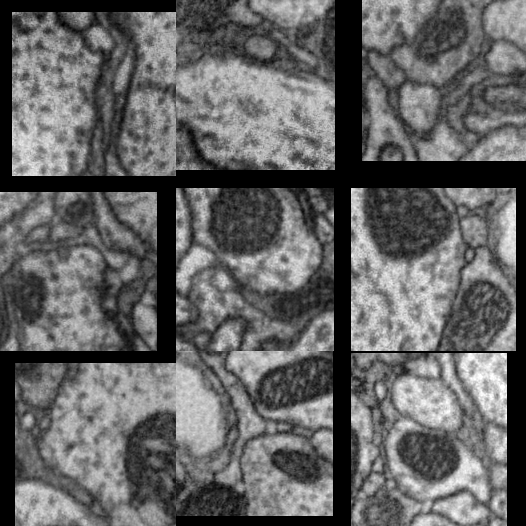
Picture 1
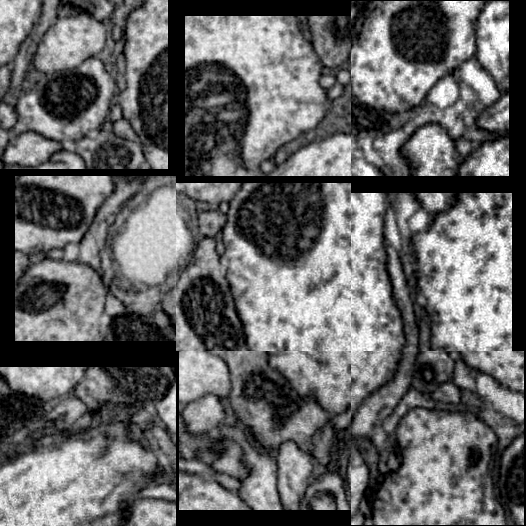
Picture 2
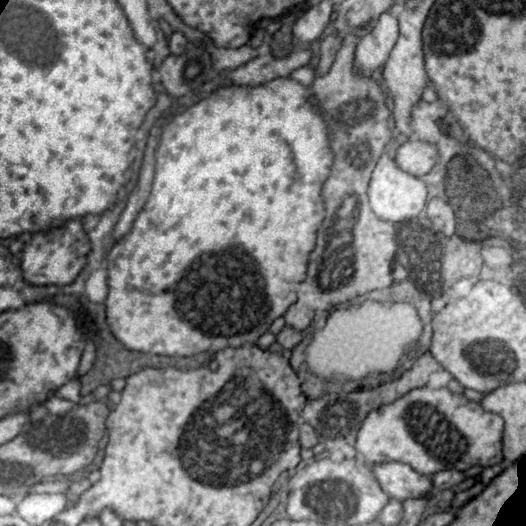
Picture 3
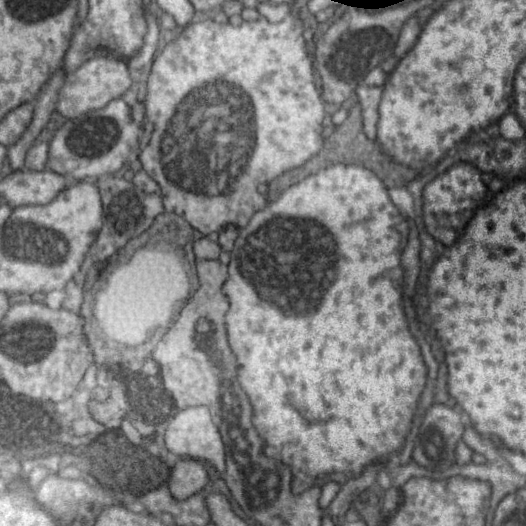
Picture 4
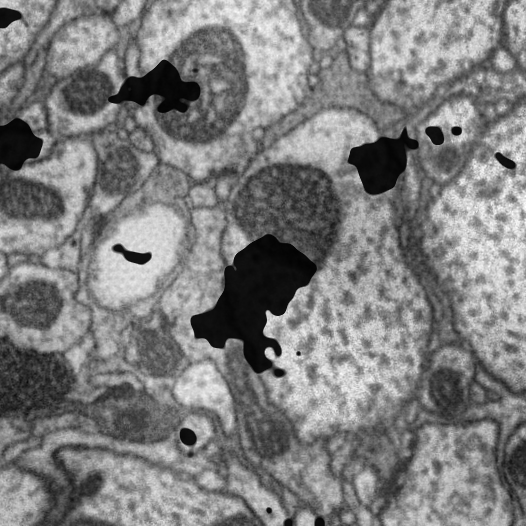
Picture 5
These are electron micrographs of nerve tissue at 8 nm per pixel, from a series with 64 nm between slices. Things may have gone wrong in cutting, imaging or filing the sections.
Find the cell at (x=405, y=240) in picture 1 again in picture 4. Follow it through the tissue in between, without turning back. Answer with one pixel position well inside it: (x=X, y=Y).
(x=322, y=345)

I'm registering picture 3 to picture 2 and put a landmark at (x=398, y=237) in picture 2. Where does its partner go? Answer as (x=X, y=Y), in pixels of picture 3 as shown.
(x=114, y=216)

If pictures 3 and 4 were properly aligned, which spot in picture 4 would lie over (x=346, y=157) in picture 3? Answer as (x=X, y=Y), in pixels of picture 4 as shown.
(x=255, y=437)

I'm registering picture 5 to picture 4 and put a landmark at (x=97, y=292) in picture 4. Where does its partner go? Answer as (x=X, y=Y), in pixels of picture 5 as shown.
(x=99, y=247)

